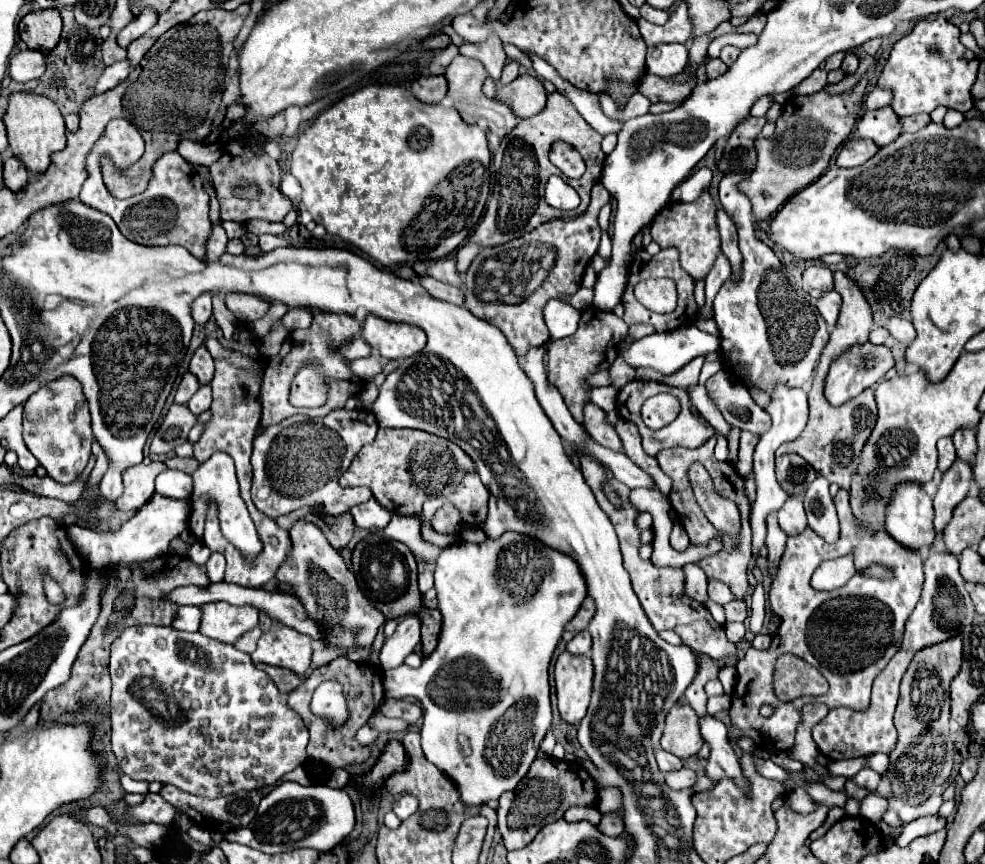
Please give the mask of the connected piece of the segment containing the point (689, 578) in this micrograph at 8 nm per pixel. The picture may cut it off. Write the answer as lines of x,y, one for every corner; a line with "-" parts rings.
685,564
681,570
685,572
685,596
705,604
709,600
705,572
695,564

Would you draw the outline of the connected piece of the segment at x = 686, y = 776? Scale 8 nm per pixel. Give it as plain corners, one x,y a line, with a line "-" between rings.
681,768
677,772
665,772
665,784
669,784
671,788
691,788
695,784
695,772
691,772
689,768

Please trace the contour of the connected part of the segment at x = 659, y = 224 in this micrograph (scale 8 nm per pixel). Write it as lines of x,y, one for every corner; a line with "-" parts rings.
709,192
701,194
697,202
685,204
685,202
669,202
655,218
651,224
651,236
661,248
675,246
681,254
681,268
693,276
695,280
705,278
707,272
711,270
715,256
719,252
719,232
715,226
715,212
717,206
711,200

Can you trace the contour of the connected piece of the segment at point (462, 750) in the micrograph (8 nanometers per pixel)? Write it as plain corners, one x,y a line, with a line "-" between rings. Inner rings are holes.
505,532
501,538
485,540
481,544
455,542
451,546
447,546
437,560
435,590
437,590
437,600
439,600
439,612
443,614
443,628
441,628
439,644
437,644
437,648
431,656
423,658
423,664
419,668
409,668
409,666
403,664
403,666
385,670
383,672
385,698
402,699
405,696
415,696
421,702
421,706
423,706
421,746
423,746
427,760
431,764
435,764
445,776
449,776
455,782
455,786
459,790
459,798
461,798
463,804
481,806
481,804
487,804
493,798
503,796
503,792
515,790
519,786
519,780
523,780
523,776
527,776
529,766
537,758
539,744
541,744
541,740
545,738
545,734
551,726
551,702
549,702
549,678
547,678
549,662
551,662
551,656
553,656
557,642
561,640
563,626
575,616
583,598
587,596
587,586
585,586
585,578
583,578
577,562
573,558
569,558
567,554
561,554
561,552
549,548
547,544
543,544
541,540
537,540
533,536
517,534
517,532
-
463,738
467,738
467,746
461,744

